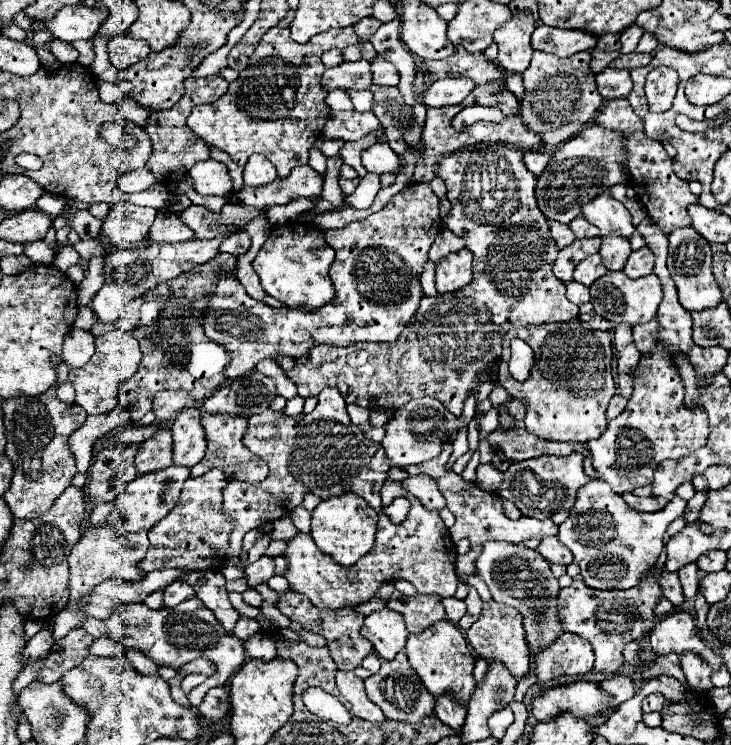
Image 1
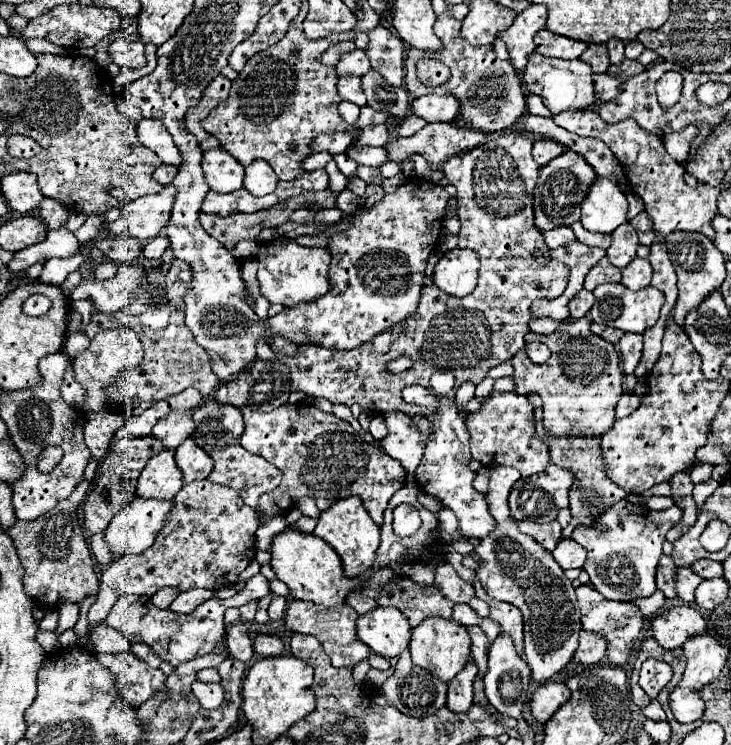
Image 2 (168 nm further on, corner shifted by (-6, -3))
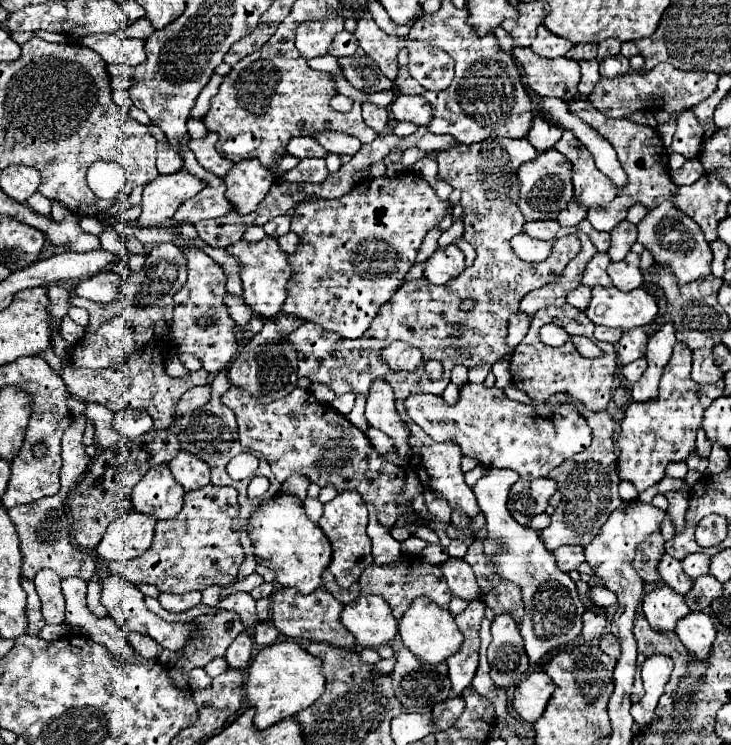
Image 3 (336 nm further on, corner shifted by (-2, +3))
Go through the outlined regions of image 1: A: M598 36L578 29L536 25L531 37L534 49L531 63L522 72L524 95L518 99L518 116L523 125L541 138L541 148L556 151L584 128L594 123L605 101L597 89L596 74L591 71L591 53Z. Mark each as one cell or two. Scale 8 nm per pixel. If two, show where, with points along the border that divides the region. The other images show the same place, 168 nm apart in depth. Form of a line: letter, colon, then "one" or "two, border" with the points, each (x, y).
A: two, border (534, 50), (554, 53), (559, 57), (566, 57), (577, 51), (589, 51)

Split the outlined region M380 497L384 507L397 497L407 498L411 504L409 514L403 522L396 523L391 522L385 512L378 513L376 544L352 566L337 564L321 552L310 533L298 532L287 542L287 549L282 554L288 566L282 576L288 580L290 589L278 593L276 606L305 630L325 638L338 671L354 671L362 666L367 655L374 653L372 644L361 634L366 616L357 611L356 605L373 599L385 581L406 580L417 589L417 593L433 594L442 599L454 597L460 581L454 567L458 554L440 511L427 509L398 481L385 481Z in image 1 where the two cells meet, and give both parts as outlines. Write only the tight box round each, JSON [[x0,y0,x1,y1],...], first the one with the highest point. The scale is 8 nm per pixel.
[[282,481,460,610],[276,589,374,671]]

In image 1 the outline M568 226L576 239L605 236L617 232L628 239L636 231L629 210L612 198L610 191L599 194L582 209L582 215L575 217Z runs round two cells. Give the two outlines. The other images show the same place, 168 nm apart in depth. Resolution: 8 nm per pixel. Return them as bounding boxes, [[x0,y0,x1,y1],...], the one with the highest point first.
[[582,191,636,239],[568,215,600,239]]

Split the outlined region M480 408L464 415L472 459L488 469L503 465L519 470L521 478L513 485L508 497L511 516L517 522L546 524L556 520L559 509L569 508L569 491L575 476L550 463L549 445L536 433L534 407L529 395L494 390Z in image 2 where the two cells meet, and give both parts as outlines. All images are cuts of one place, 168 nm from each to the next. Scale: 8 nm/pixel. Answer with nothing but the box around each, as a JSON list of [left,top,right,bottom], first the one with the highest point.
[[464,390,551,479],[508,463,575,523]]

